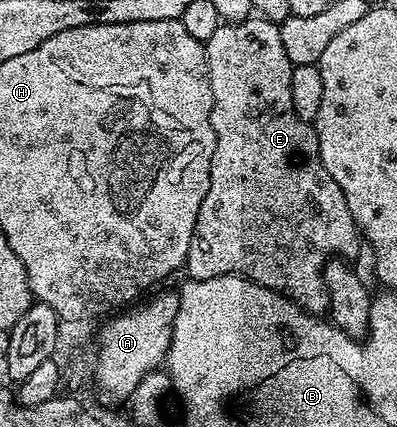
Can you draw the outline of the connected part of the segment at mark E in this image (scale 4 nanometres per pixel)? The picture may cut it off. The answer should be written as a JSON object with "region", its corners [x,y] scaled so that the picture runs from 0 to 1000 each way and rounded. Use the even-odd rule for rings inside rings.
{"region":[[[627,37],[607,52],[564,52],[539,84],[519,101],[519,150],[529,178],[529,215],[534,218],[534,297],[544,311],[544,344],[529,384],[529,440],[519,450],[519,468],[509,468],[509,487],[499,487],[499,515],[489,525],[489,543],[474,583],[469,635],[476,653],[514,663],[531,651],[567,646],[612,646],[637,660],[657,660],[683,679],[723,681],[723,670],[746,670],[756,651],[809,649],[821,607],[839,593],[836,576],[856,576],[864,567],[887,567],[902,557],[897,518],[882,506],[882,487],[872,487],[872,459],[861,459],[861,440],[841,431],[841,412],[821,403],[801,356],[801,319],[788,288],[766,286],[741,262],[741,234],[730,234],[730,178],[738,150],[720,131],[720,112],[710,112],[710,84],[703,59],[675,42]]]}

